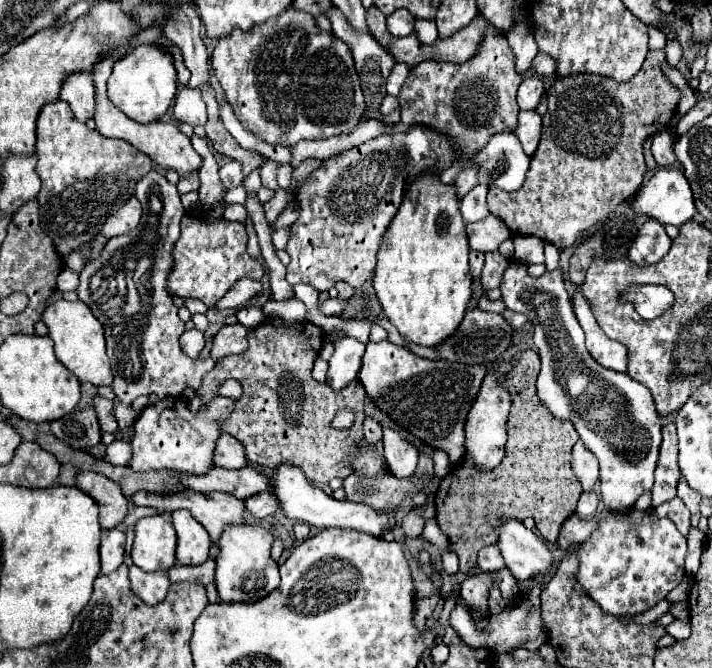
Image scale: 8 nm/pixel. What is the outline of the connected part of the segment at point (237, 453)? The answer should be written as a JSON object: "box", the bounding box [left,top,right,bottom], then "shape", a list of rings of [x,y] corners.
{"box":[213,433,247,469],"shape":[[[221,433],[217,439],[217,449],[213,453],[213,463],[225,469],[241,469],[247,465],[245,449],[239,441],[229,437],[229,433]]]}

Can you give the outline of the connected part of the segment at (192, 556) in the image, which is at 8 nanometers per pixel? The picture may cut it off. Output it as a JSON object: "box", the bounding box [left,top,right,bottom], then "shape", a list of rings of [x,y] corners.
{"box":[171,511,211,565],"shape":[[[173,511],[171,521],[177,533],[175,557],[181,565],[201,565],[209,557],[211,539],[199,521],[189,511]]]}

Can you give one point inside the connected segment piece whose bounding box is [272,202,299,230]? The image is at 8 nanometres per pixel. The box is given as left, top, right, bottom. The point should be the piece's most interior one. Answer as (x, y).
(289, 215)

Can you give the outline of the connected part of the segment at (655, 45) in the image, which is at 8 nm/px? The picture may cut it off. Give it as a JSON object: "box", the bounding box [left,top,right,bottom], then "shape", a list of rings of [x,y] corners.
{"box":[649,27,667,49],"shape":[[[649,27],[649,47],[651,47],[651,49],[663,49],[665,43],[667,43],[665,33],[661,33],[661,31],[655,29],[655,27]]]}

